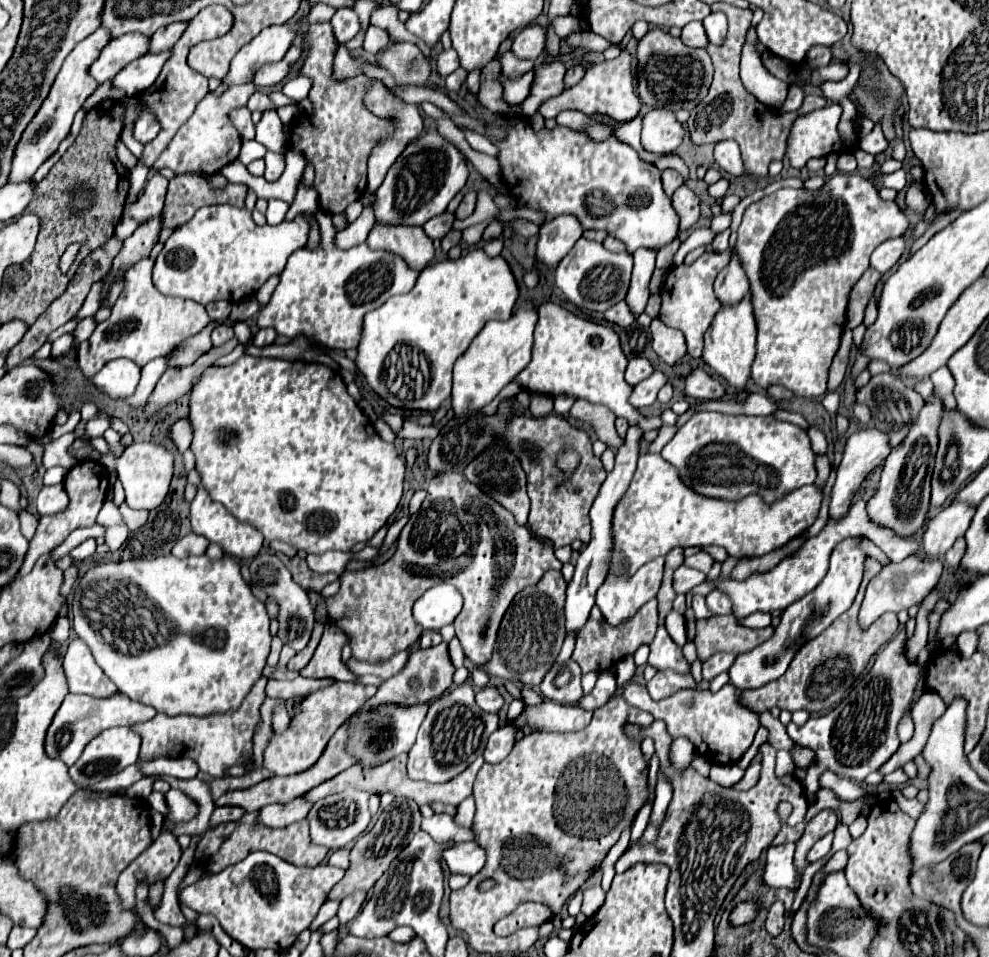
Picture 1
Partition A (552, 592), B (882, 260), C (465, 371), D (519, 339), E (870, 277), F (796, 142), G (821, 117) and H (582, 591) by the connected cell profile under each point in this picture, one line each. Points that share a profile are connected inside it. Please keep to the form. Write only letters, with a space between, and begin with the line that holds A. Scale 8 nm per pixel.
A
B
C D
E
F G
H

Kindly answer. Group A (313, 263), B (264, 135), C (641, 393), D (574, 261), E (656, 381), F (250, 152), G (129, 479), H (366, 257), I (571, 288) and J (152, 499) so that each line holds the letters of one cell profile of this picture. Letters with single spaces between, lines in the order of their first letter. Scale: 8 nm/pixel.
A H
B
C E
D I
F
G J

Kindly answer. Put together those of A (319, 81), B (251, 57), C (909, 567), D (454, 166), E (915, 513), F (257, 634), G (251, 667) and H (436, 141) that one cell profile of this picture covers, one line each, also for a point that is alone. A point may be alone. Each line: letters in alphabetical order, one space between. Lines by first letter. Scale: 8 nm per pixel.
A
B
C
D H
E
F G

